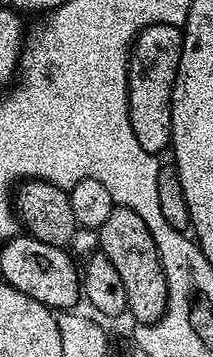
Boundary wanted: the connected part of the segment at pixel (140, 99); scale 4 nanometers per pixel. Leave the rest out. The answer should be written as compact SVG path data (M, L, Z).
M155 23L137 35L136 42L126 55L130 129L134 129L138 145L154 156L159 156L160 151L167 152L172 141L172 90L183 44L184 33L179 26Z

